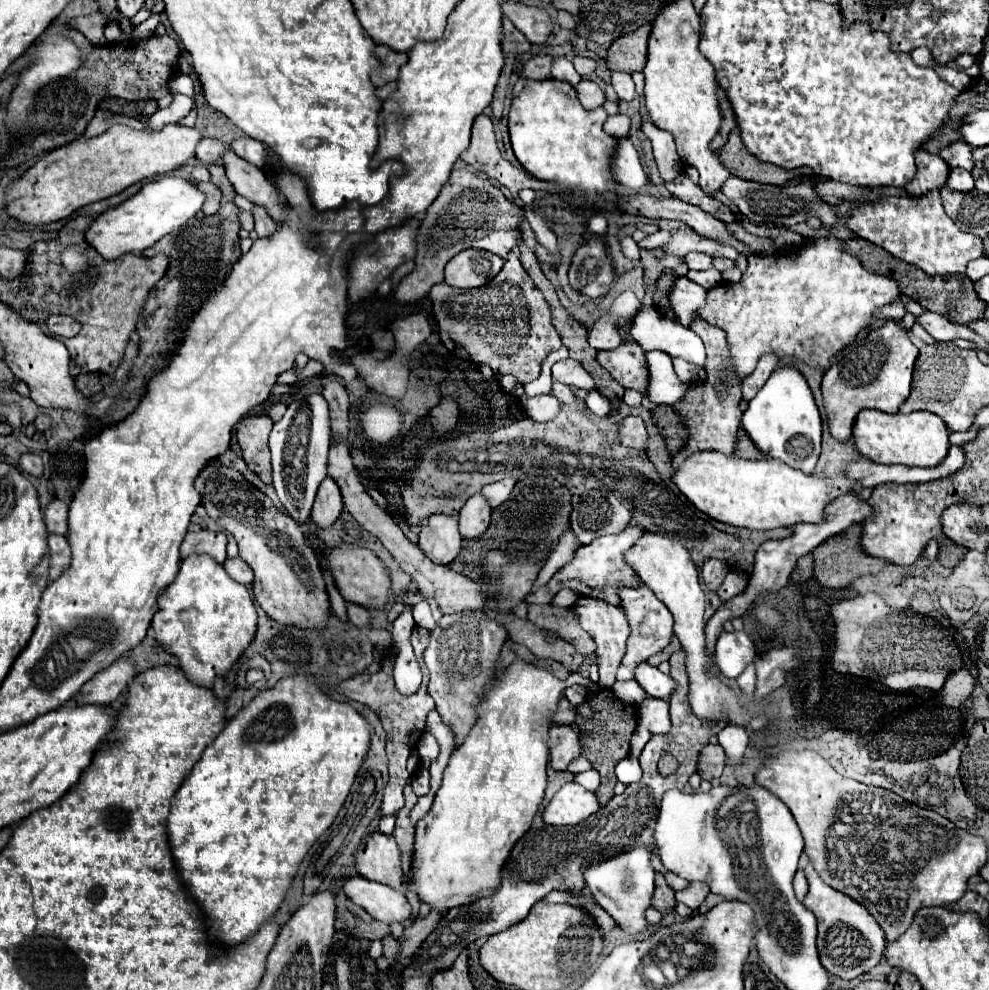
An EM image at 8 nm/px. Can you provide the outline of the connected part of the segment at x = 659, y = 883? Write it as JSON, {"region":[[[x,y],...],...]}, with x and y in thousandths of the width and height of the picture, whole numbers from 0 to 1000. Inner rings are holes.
{"region":[[[662,885],[662,903],[658,907],[658,913],[668,921],[674,923],[683,917],[683,901],[674,895],[674,891],[670,889],[670,885]]]}

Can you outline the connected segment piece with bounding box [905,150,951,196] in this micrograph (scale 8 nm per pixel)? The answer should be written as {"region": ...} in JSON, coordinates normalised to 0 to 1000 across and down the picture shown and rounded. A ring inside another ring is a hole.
{"region":[[[929,152],[925,162],[927,162],[927,176],[921,182],[921,186],[915,188],[919,196],[931,198],[935,194],[949,192],[956,188],[962,170],[953,160],[941,158],[937,152]]]}

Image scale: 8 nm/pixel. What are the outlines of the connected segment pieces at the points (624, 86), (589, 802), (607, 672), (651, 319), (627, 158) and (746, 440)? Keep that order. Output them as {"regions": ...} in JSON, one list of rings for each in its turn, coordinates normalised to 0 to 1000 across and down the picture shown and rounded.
{"regions":[[[[620,73],[618,85],[626,97],[626,101],[640,101],[642,99],[642,87],[638,81],[638,75],[634,73]]],[[[583,790],[571,792],[557,810],[547,818],[547,824],[553,832],[569,834],[569,832],[585,832],[598,822],[606,818],[606,810],[600,800],[592,798]]],[[[587,604],[579,616],[585,620],[585,628],[589,632],[589,636],[602,646],[604,651],[604,673],[606,673],[606,691],[610,695],[620,695],[620,689],[622,689],[622,681],[624,681],[624,675],[630,667],[630,661],[632,661],[632,648],[638,640],[638,634],[636,634],[636,628],[634,628],[634,622],[628,614],[624,612],[618,612],[618,610],[612,610],[610,606],[602,606],[602,604]]],[[[660,285],[654,292],[650,302],[650,305],[652,305],[656,311],[650,313],[650,315],[646,315],[646,317],[642,319],[642,323],[640,323],[640,327],[638,327],[638,339],[640,339],[642,345],[646,345],[646,349],[652,352],[654,356],[656,356],[658,352],[668,352],[670,356],[674,356],[674,358],[678,358],[678,360],[687,360],[687,362],[691,362],[691,364],[703,368],[703,370],[713,372],[715,360],[713,360],[713,347],[711,347],[711,343],[709,343],[699,331],[693,331],[693,329],[689,329],[689,327],[685,327],[685,325],[678,325],[678,323],[670,321],[670,318],[666,316],[660,305],[659,300],[662,292],[663,287]]],[[[636,139],[626,141],[626,149],[622,152],[622,162],[620,162],[620,174],[622,174],[622,182],[626,182],[626,186],[634,190],[648,190],[654,186],[654,178],[648,170],[646,154],[642,152]]],[[[749,432],[745,436],[745,451],[743,451],[743,461],[747,463],[776,463],[774,457],[769,457],[761,444],[755,440],[755,436]]]]}

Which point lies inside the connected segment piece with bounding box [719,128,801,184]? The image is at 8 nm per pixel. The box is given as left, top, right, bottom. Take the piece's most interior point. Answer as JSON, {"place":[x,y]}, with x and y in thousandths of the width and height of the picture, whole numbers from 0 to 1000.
{"place":[743,158]}

